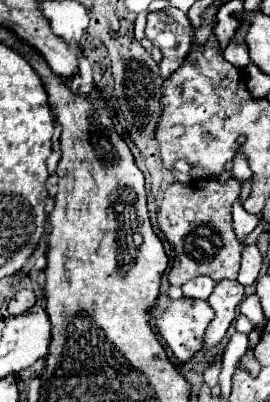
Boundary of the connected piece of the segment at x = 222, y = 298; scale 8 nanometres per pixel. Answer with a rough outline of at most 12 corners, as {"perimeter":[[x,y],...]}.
{"perimeter":[[223,279],[207,303],[215,311],[203,339],[205,351],[221,343],[237,317],[243,285]]}

